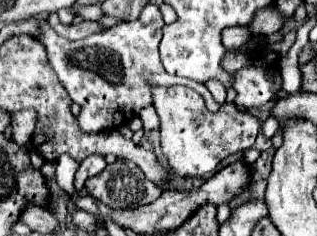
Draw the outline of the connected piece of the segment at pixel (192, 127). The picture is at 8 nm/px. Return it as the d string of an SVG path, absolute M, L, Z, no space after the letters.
M152 87L152 91L152 105L160 117L162 151L176 175L202 177L206 171L214 171L230 153L234 155L254 145L260 123L254 115L236 109L234 103L224 103L216 113L212 113L206 109L204 99L188 87Z

